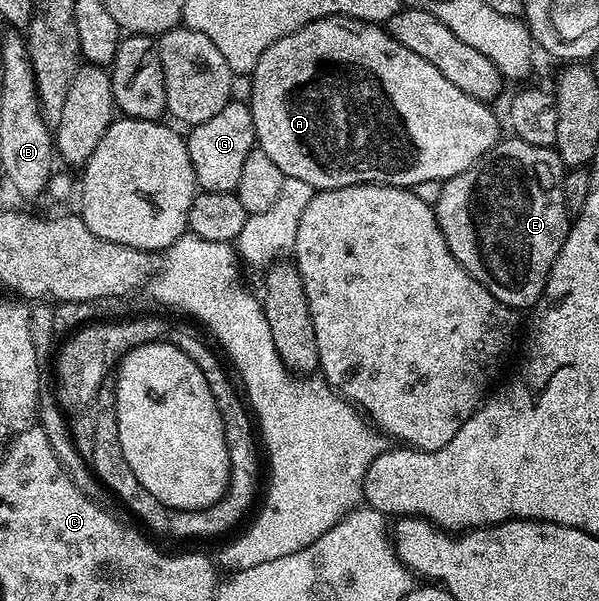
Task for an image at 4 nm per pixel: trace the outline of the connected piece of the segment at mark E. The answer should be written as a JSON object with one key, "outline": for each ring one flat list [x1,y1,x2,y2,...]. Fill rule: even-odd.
{"outline":[[505,137,498,141,482,159,475,161,475,165,471,165,463,173,443,182,442,192,435,206,437,224,455,257,455,261,459,261,459,265,463,265,463,269,467,269,467,273,471,273,471,277,475,277,475,281,479,281,479,285,486,287,499,302,505,303,511,308,522,309,521,307,526,307,529,309,539,302,543,289,547,285,547,277,551,273,551,265,555,265,555,257,559,257,559,249,563,249,563,241,571,226,571,216,563,201,563,177,566,170,565,164,562,163,553,147,527,145,527,141,522,139]]}

